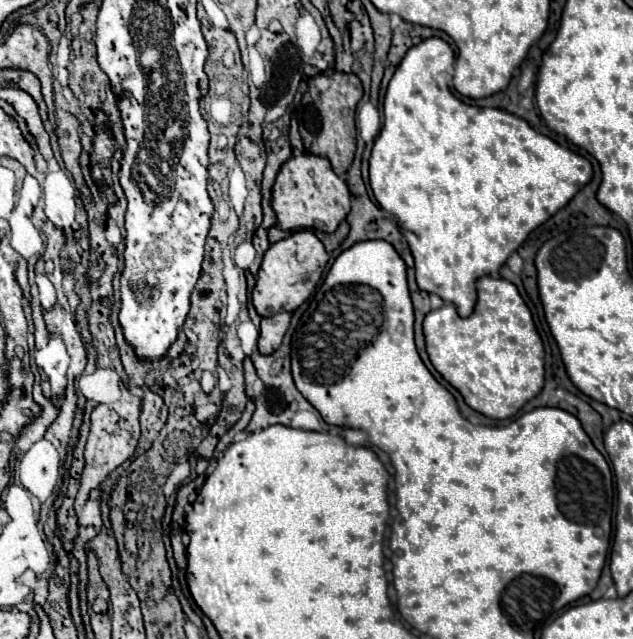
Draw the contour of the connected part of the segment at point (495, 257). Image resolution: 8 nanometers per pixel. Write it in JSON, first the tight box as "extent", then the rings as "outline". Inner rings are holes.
{"extent":[368,38,592,318],"outline":[[[442,38],[422,40],[420,44],[412,46],[406,52],[406,56],[398,64],[398,68],[396,68],[396,72],[394,72],[390,84],[388,84],[386,96],[384,96],[384,124],[382,124],[380,136],[374,142],[374,148],[372,148],[372,154],[370,154],[368,172],[370,172],[370,188],[374,192],[376,202],[380,204],[380,208],[384,208],[388,214],[392,214],[396,218],[396,222],[400,226],[400,232],[404,234],[404,238],[406,238],[406,242],[410,246],[410,252],[414,256],[418,288],[428,292],[428,294],[440,296],[444,302],[454,304],[458,314],[462,318],[466,318],[466,316],[472,314],[472,308],[476,304],[476,286],[474,286],[476,278],[500,270],[500,266],[506,262],[506,258],[512,252],[516,252],[516,248],[526,240],[526,236],[536,226],[540,226],[550,216],[554,216],[560,208],[564,208],[570,202],[570,198],[584,184],[588,184],[588,180],[592,176],[592,166],[590,166],[590,162],[584,156],[580,156],[580,154],[576,154],[576,152],[572,152],[568,148],[562,148],[560,144],[556,144],[548,136],[532,130],[530,124],[526,120],[518,118],[518,116],[512,116],[512,114],[508,114],[504,110],[498,110],[498,108],[468,106],[462,100],[458,100],[448,88],[448,78],[450,78],[452,70],[454,70],[454,52]]]}

